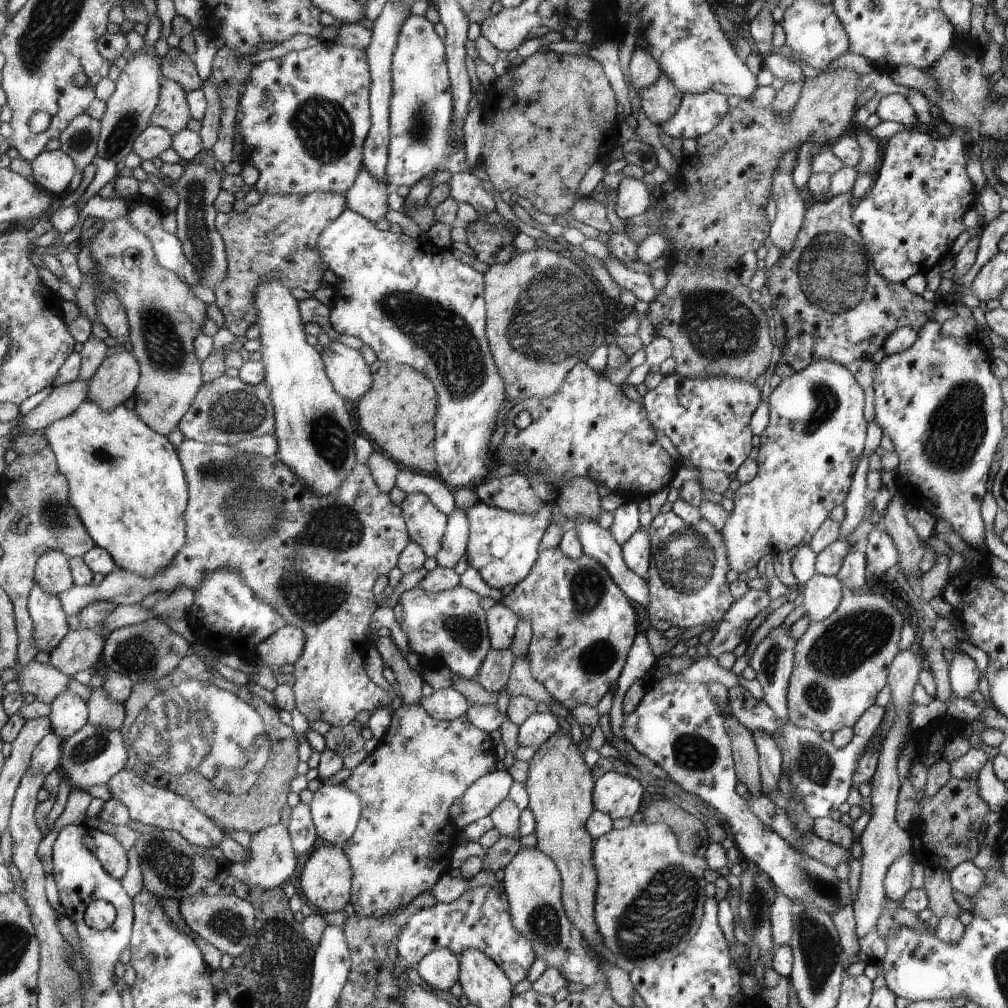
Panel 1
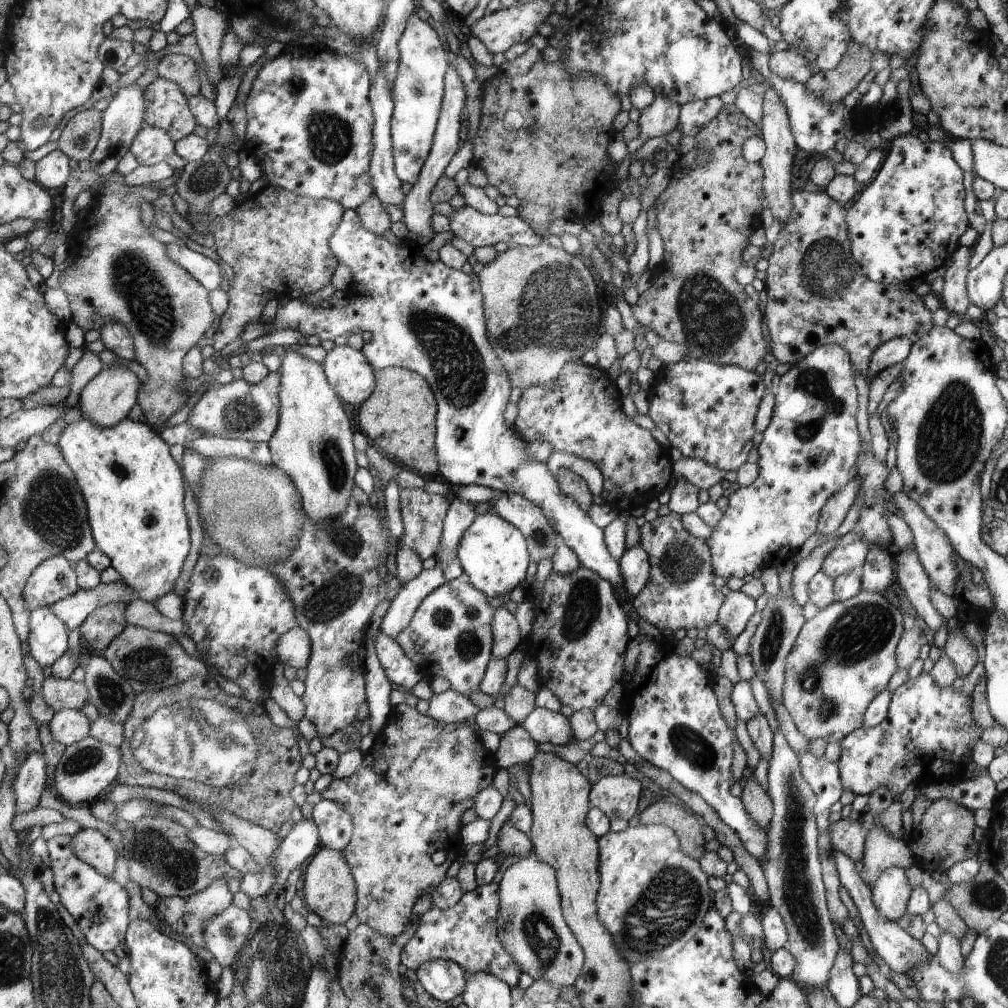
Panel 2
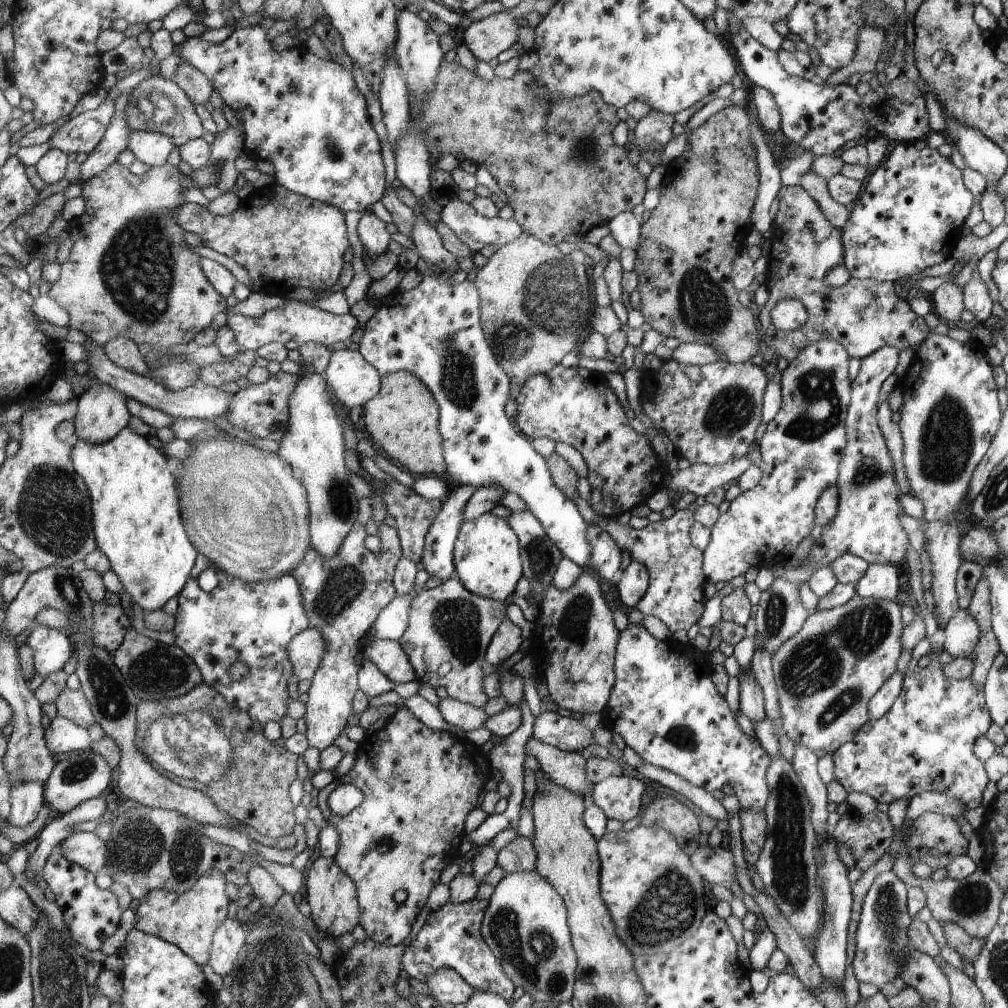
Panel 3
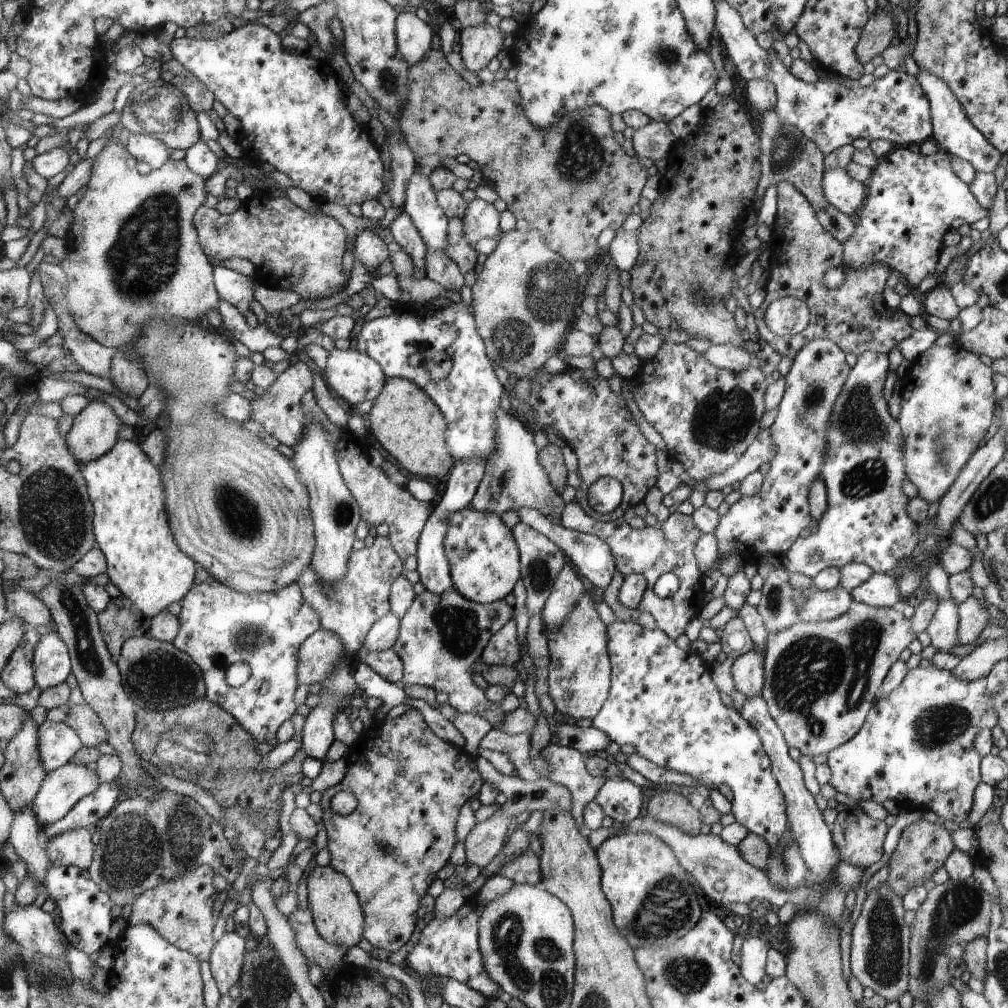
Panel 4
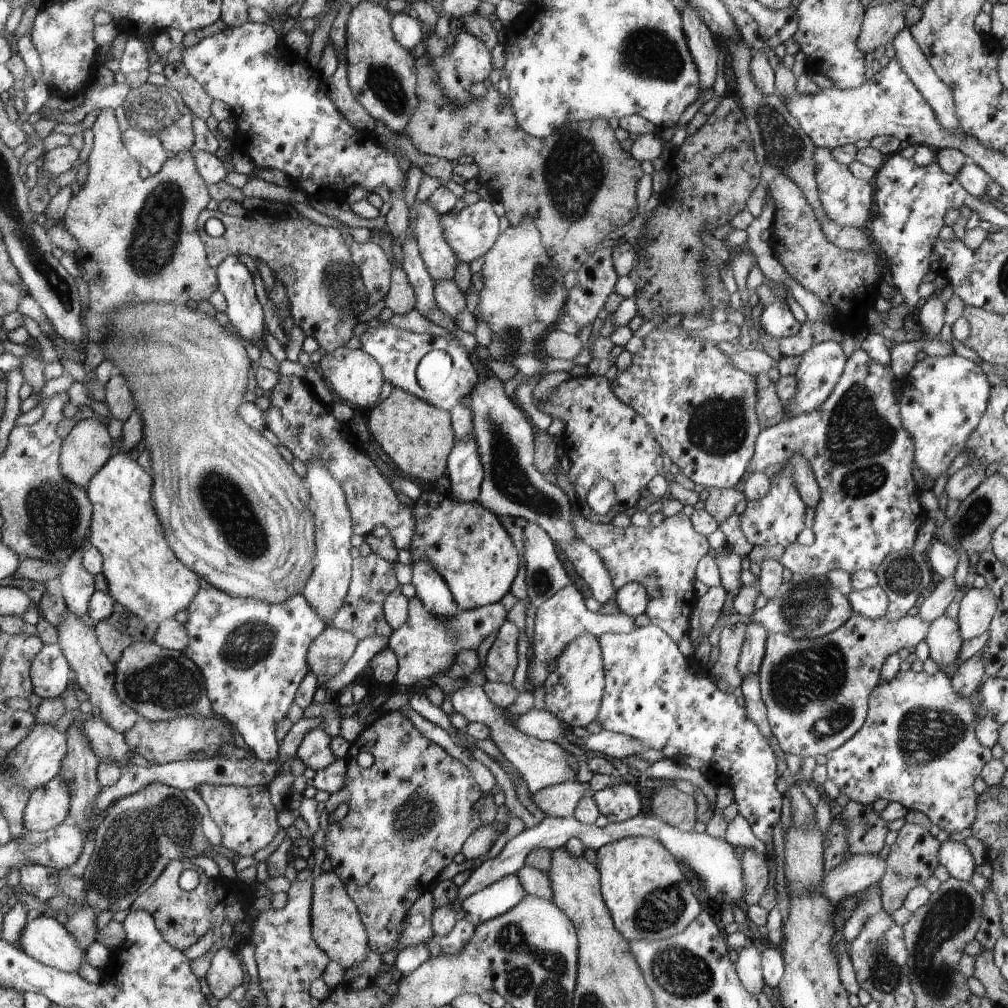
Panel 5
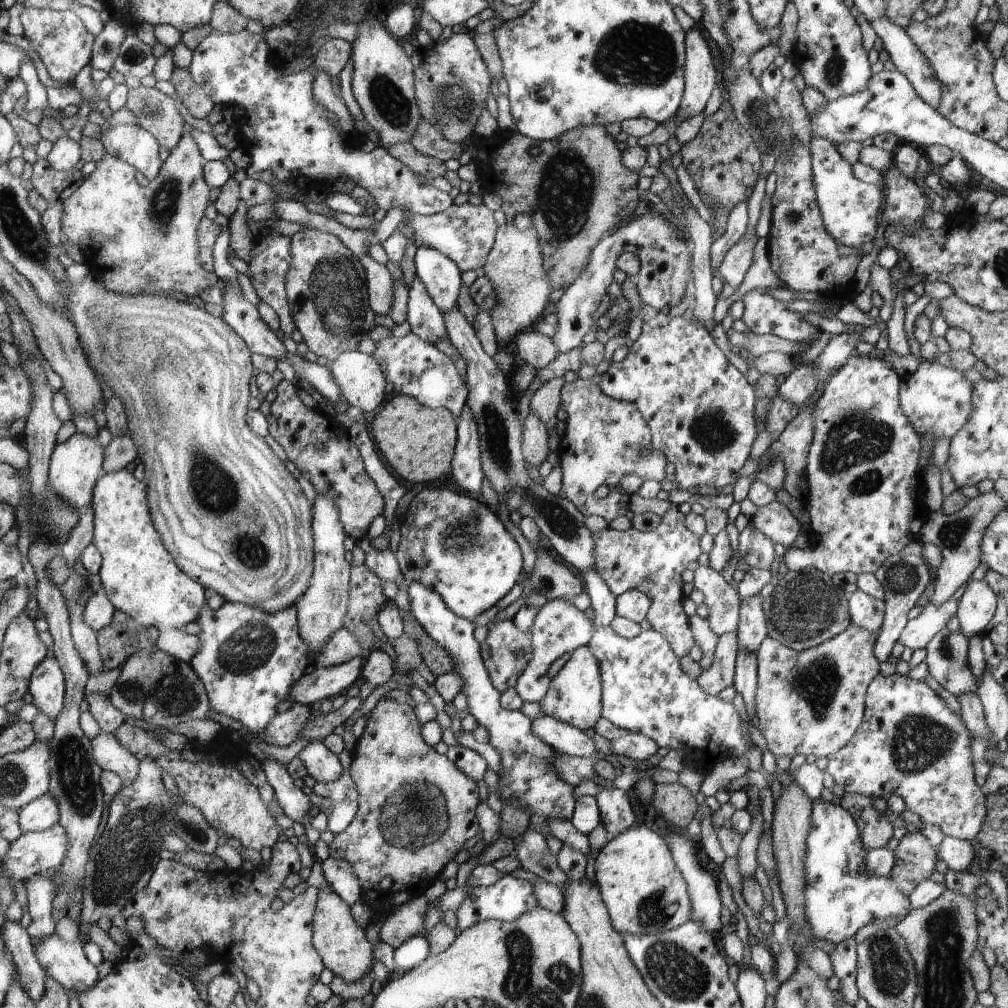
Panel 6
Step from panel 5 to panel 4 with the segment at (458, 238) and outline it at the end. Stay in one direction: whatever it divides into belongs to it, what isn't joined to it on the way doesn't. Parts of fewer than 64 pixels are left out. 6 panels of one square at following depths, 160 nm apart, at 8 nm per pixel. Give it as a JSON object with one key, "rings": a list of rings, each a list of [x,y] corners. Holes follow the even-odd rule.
{"rings":[[[474,199],[470,202],[463,220],[463,237],[470,246],[473,246],[481,238],[500,237],[500,214],[492,203],[482,199]]]}

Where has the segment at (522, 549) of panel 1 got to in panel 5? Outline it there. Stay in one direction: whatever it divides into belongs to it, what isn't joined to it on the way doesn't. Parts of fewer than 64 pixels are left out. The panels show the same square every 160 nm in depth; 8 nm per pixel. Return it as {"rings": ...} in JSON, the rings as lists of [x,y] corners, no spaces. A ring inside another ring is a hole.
{"rings":[[[423,491],[413,504],[414,534],[409,544],[412,564],[426,560],[443,578],[459,609],[472,610],[494,602],[510,592],[518,574],[518,552],[498,518],[478,501],[462,502]]]}

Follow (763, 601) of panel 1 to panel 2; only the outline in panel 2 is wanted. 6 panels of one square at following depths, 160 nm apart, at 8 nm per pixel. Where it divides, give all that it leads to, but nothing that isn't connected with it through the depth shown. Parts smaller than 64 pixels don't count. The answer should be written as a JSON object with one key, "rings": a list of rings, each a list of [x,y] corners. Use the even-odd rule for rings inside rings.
{"rings":[[[731,591],[725,596],[718,613],[718,623],[736,638],[745,628],[749,618],[756,612],[756,600],[742,591]]]}

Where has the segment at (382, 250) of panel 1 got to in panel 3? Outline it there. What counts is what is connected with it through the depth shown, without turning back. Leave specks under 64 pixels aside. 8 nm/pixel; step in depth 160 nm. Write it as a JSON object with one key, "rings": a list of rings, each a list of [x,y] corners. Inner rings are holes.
{"rings":[[[444,274],[422,279],[415,289],[397,291],[398,304],[381,304],[378,311],[363,327],[359,351],[382,375],[398,371],[413,373],[422,380],[440,405],[440,431],[444,440],[446,464],[449,464],[450,480],[455,484],[467,484],[478,488],[489,484],[499,484],[508,493],[520,495],[529,511],[540,521],[548,538],[576,564],[589,566],[592,545],[589,543],[590,524],[578,511],[574,500],[566,496],[553,480],[547,460],[531,445],[530,438],[516,432],[514,423],[504,412],[510,400],[510,380],[494,356],[481,323],[481,295],[474,283],[468,280],[458,283],[444,278]],[[288,300],[282,310],[274,309],[268,311],[260,318],[247,317],[240,313],[227,313],[227,326],[233,330],[239,346],[244,346],[244,348],[256,352],[264,344],[278,342],[279,345],[284,345],[289,340],[301,343],[312,341],[327,347],[334,344],[334,342],[350,338],[358,327],[358,323],[351,313],[340,316],[333,315],[332,313],[327,313],[319,308],[310,306],[304,301]]]}

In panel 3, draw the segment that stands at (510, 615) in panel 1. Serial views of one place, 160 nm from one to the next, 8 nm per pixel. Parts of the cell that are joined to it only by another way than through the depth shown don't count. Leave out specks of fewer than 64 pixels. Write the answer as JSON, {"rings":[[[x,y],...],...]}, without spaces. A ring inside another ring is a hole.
{"rings":[[[506,618],[501,622],[500,630],[493,636],[492,642],[485,652],[485,660],[498,666],[506,658],[511,658],[514,652],[518,652],[520,644],[522,644],[520,628]]]}

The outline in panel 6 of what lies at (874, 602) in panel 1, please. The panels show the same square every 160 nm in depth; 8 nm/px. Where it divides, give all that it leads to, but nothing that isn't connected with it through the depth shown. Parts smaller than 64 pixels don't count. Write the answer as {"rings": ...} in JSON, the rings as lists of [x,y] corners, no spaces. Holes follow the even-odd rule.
{"rings":[[[948,599],[945,603],[928,603],[922,612],[913,620],[909,620],[899,636],[899,641],[908,648],[925,648],[925,646],[947,626],[950,617],[957,613],[957,601]],[[852,622],[844,632],[802,652],[764,638],[755,652],[755,715],[772,754],[827,757],[850,742],[864,720],[868,685],[880,674],[880,662],[873,651],[875,638]]]}

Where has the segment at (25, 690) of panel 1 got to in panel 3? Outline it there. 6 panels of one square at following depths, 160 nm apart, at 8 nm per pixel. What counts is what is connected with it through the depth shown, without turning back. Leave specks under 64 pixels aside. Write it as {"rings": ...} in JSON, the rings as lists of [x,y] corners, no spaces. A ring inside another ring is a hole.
{"rings":[[[66,686],[66,688],[58,694],[55,704],[58,715],[71,720],[78,726],[89,729],[96,723],[91,704],[88,702],[88,699],[84,696],[81,689],[73,691]]]}

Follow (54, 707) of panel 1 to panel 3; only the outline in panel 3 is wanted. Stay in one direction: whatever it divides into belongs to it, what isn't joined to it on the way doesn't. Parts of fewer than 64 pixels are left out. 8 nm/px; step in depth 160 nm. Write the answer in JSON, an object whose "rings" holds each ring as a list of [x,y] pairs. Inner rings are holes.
{"rings":[[[60,715],[51,720],[50,726],[46,728],[45,737],[48,748],[54,754],[84,751],[90,748],[93,742],[89,729],[78,726]]]}

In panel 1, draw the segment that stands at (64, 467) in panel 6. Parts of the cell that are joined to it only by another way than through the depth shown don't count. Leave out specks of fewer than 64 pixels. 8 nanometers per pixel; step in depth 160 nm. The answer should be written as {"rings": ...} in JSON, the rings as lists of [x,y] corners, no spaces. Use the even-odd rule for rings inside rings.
{"rings":[[[132,350],[112,354],[87,382],[86,401],[94,401],[102,410],[111,411],[135,395],[140,376],[140,364]]]}

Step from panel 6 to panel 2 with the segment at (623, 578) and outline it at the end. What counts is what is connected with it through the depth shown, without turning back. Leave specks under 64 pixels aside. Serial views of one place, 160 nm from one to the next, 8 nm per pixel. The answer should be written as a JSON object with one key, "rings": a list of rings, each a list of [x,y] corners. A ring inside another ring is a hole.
{"rings":[[[675,512],[667,515],[659,515],[653,521],[646,521],[640,529],[640,546],[649,556],[651,566],[648,582],[634,597],[633,606],[638,616],[645,618],[652,626],[660,630],[670,628],[672,631],[690,630],[690,628],[701,629],[716,623],[720,607],[725,596],[712,584],[716,577],[712,568],[712,554],[707,541],[699,539],[691,534],[684,525],[683,517]]]}

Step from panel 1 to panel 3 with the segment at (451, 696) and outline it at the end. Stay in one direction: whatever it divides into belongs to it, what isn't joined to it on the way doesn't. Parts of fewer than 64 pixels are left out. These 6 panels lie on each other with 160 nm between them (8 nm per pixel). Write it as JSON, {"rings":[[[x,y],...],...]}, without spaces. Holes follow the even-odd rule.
{"rings":[[[450,697],[441,700],[438,708],[444,721],[465,733],[481,729],[489,717],[483,708],[476,708]]]}

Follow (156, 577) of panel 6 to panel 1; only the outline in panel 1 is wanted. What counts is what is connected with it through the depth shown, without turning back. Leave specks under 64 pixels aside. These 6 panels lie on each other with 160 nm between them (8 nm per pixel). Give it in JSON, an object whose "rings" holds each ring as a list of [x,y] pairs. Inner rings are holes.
{"rings":[[[84,401],[70,416],[47,426],[42,434],[56,453],[58,468],[69,481],[69,500],[80,513],[96,546],[109,552],[118,569],[146,578],[152,579],[168,568],[187,541],[185,510],[188,502],[188,484],[168,437],[156,434],[135,410],[118,405],[106,411],[94,401]]]}

